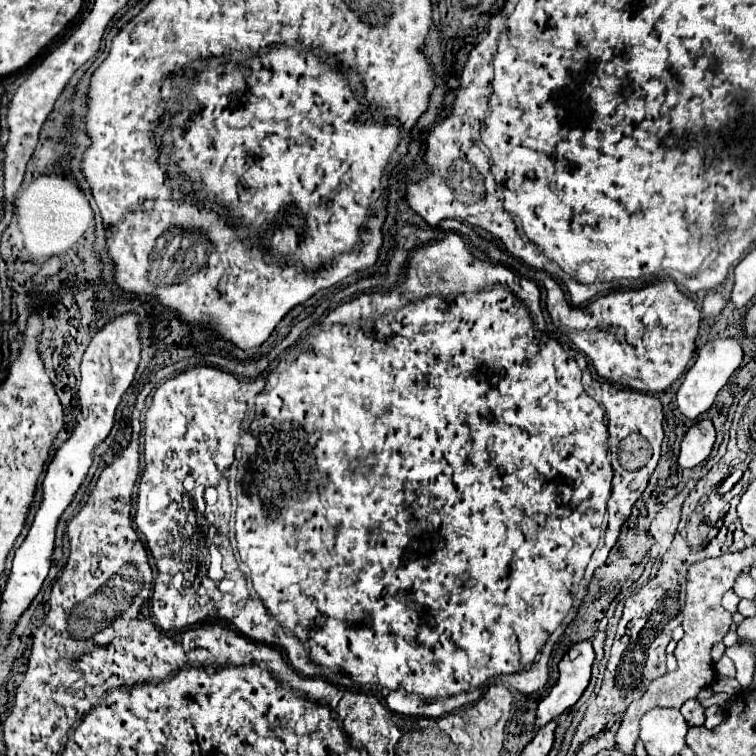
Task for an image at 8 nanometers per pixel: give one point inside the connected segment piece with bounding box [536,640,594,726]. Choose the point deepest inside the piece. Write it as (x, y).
(574, 668)

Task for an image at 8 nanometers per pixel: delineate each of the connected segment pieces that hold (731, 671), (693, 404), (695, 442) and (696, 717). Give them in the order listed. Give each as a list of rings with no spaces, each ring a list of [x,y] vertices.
[[[724,654],[718,662],[716,662],[716,672],[720,674],[720,676],[734,676],[736,674],[736,668],[734,668],[734,662]]]
[[[744,336],[718,338],[718,340],[710,340],[710,342],[706,342],[702,346],[694,366],[684,374],[682,386],[678,388],[678,408],[680,408],[680,412],[684,416],[694,420],[694,418],[698,418],[702,412],[706,412],[712,406],[718,390],[728,382],[728,378],[734,374],[736,368],[740,368],[742,360],[744,360],[742,340],[744,340]]]
[[[708,418],[692,424],[682,438],[678,464],[682,468],[694,468],[700,462],[704,462],[710,456],[710,450],[714,446],[714,438],[716,438],[716,432],[714,432],[714,426]]]
[[[688,700],[682,708],[680,708],[680,712],[684,714],[684,718],[686,718],[686,722],[690,724],[690,726],[702,726],[704,724],[704,706],[700,704],[700,700]]]

